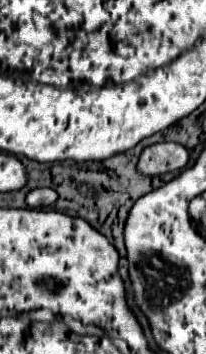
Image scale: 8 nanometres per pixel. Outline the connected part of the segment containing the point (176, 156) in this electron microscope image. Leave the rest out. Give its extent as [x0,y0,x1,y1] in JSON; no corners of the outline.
[137,143,189,175]

